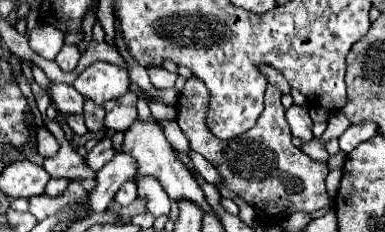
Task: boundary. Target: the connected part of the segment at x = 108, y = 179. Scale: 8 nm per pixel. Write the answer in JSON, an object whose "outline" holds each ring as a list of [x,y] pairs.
{"outline":[[[115,154],[111,162],[107,162],[99,172],[97,172],[97,188],[89,192],[89,214],[103,212],[109,208],[111,200],[115,198],[117,190],[131,180],[137,174],[137,162],[133,156],[127,154]]]}

